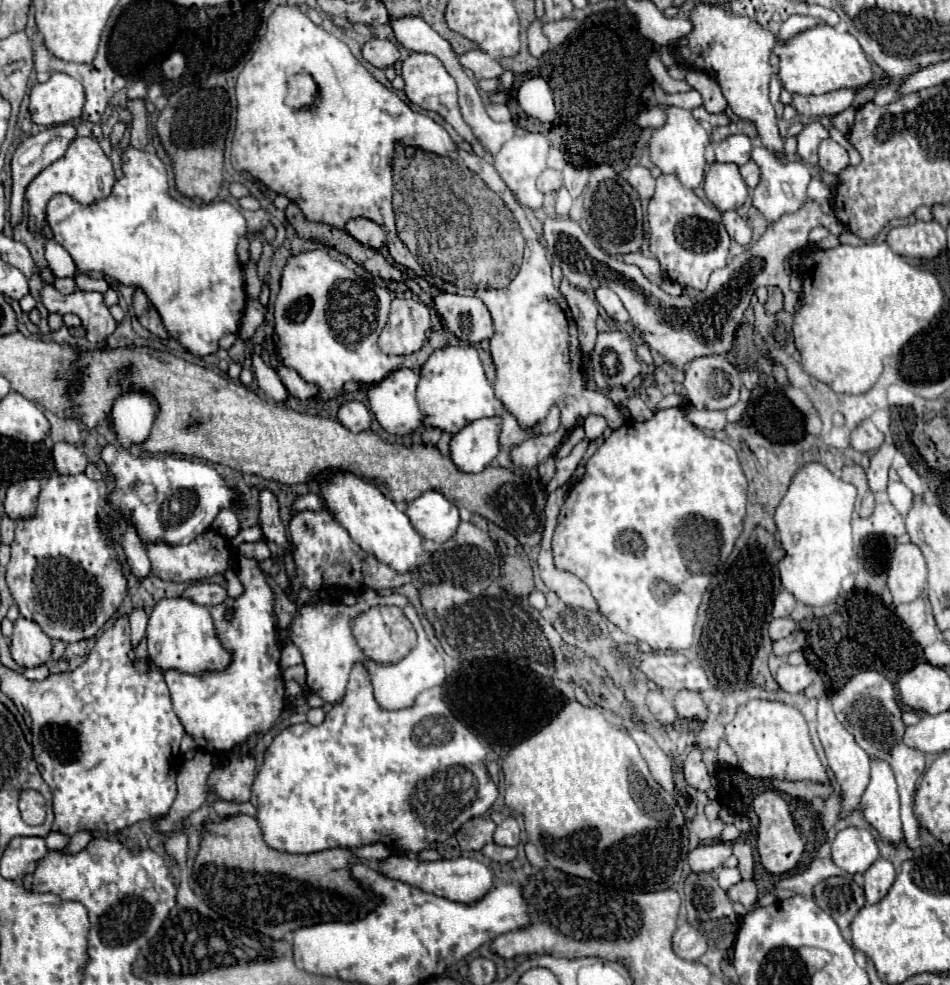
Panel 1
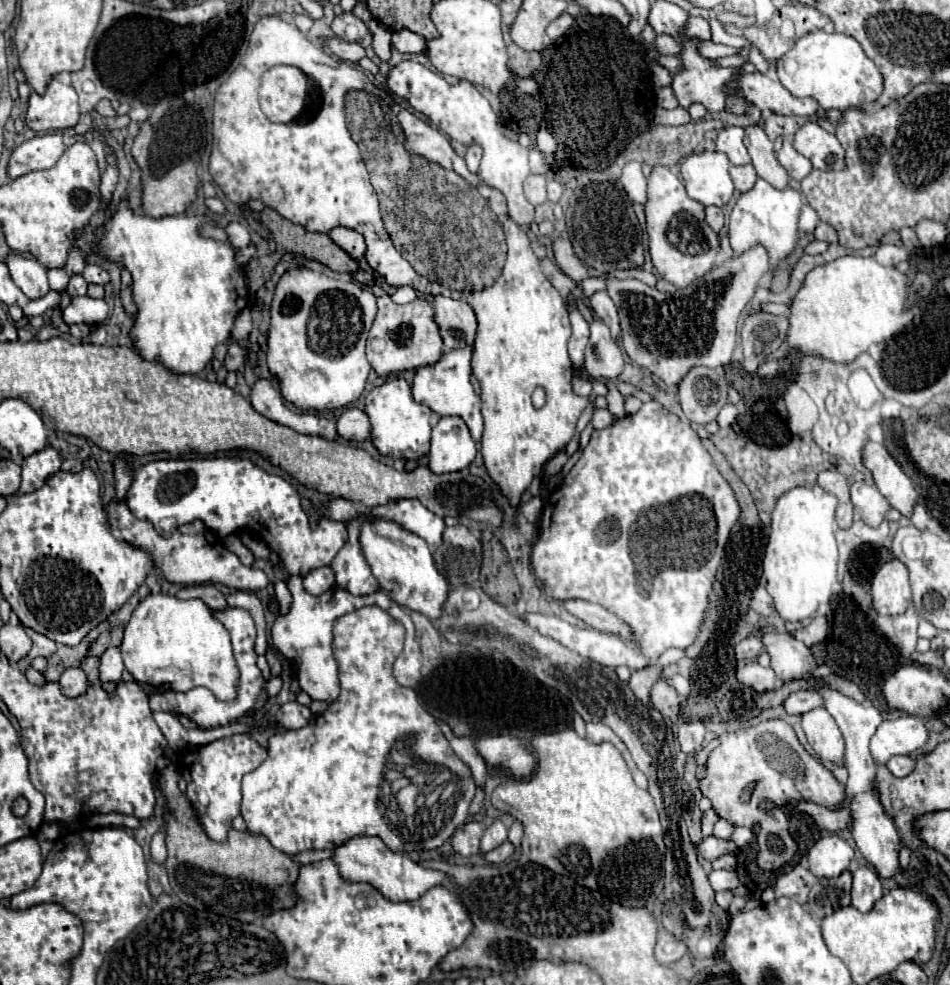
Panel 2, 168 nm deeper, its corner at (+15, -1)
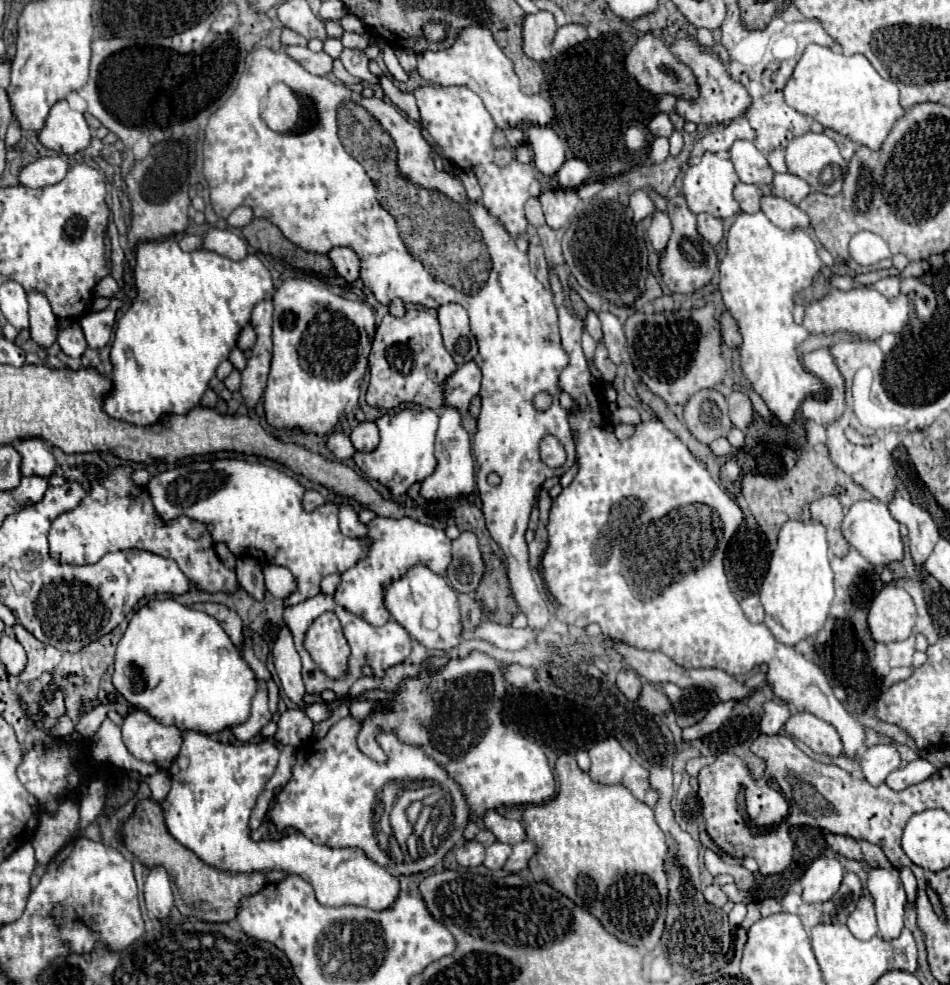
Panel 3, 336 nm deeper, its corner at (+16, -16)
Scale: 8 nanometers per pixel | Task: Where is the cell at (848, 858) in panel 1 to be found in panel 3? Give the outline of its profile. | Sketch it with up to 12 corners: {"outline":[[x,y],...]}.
{"outline":[[820,856],[800,878],[808,904],[828,902],[842,882],[836,858]]}

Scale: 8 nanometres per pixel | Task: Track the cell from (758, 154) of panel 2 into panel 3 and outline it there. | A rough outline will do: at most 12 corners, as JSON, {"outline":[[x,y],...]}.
{"outline":[[762,198],[762,212],[778,228],[808,230],[808,216],[788,200]]}

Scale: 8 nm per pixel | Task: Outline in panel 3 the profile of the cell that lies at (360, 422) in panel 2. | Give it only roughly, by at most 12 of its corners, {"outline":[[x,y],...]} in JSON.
{"outline":[[374,422],[358,424],[350,440],[358,452],[378,446],[380,434]]}

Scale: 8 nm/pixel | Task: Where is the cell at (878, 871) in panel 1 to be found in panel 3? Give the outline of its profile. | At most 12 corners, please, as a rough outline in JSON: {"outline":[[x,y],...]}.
{"outline":[[860,898],[846,926],[858,940],[876,936],[874,904]]}

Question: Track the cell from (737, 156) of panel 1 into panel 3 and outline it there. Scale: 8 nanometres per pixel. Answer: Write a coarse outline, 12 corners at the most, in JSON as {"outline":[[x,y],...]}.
{"outline":[[748,140],[730,148],[742,182],[768,188],[774,178],[766,156]]}

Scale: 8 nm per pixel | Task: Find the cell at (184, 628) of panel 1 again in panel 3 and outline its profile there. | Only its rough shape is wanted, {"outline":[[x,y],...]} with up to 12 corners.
{"outline":[[134,612],[112,684],[180,732],[248,720],[258,678],[212,616]]}

